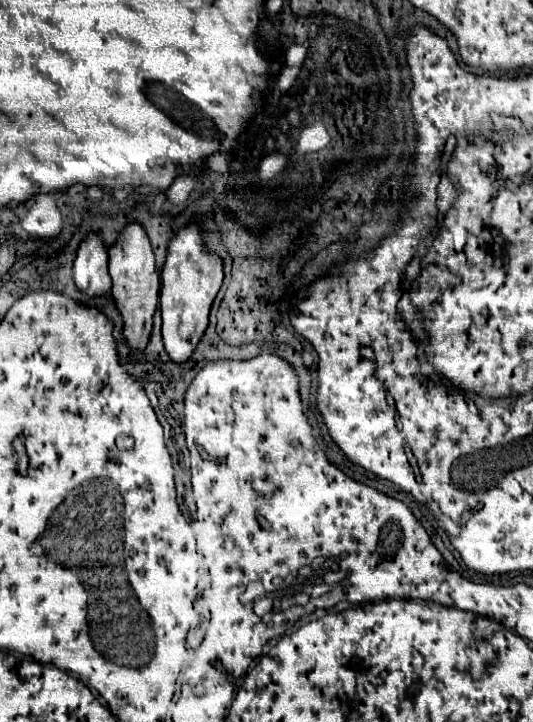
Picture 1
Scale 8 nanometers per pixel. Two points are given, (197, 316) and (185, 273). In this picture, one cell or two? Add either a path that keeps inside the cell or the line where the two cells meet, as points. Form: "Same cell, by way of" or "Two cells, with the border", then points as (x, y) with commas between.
Same cell, by way of (192, 295)

